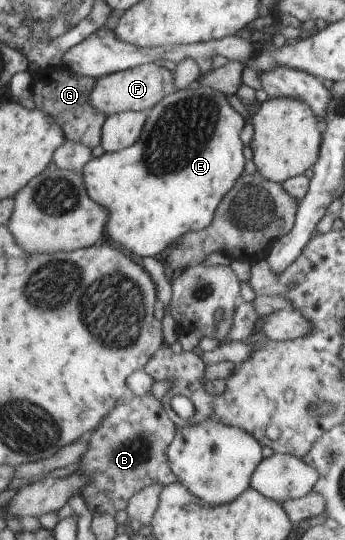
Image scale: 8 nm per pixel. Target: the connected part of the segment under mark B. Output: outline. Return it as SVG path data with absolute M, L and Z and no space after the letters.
M152 393L132 396L117 405L100 428L90 435L90 451L79 466L92 476L92 483L83 492L90 509L115 515L127 510L132 498L148 486L177 483L168 461L168 449L176 436L176 427L176 420Z

